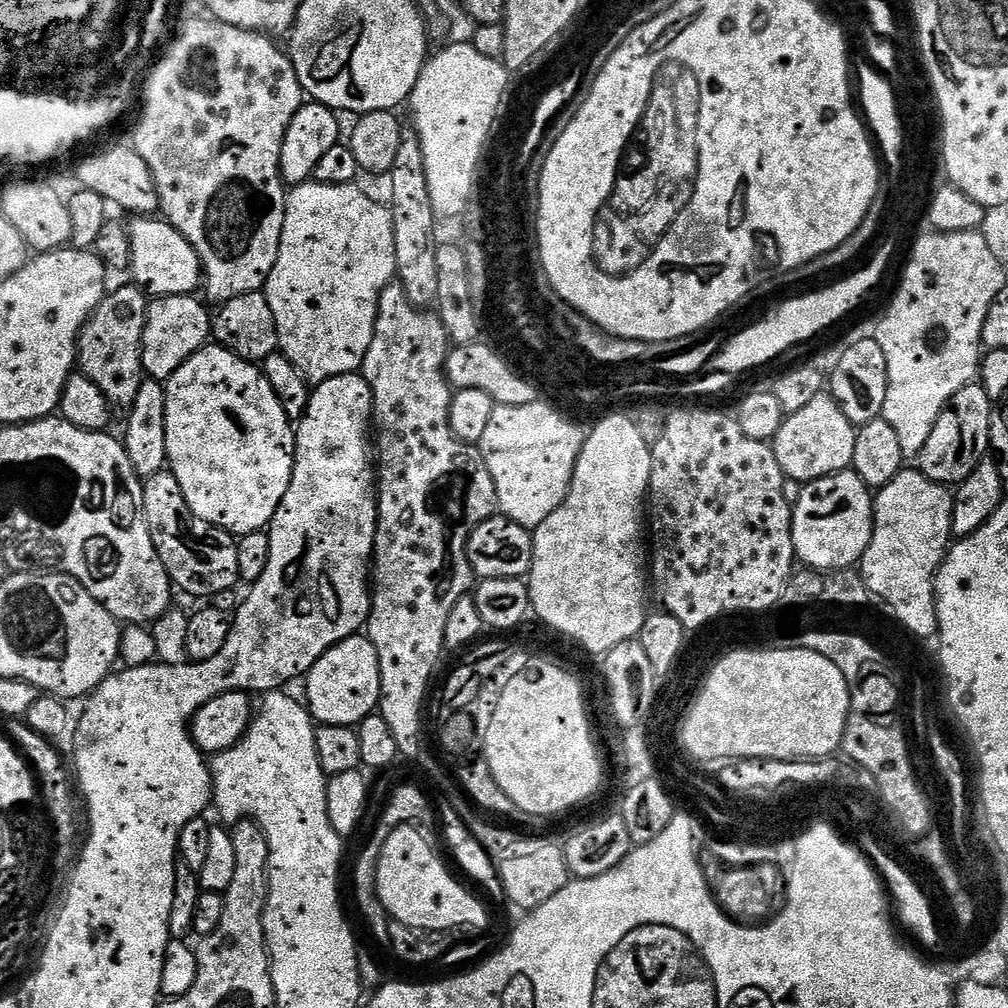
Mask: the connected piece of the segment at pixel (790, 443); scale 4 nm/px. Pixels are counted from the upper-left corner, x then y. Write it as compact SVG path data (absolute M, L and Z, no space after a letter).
M821 394L797 413L785 415L778 434L770 443L785 477L807 482L851 469L857 431L857 425L842 414L835 398L830 394Z

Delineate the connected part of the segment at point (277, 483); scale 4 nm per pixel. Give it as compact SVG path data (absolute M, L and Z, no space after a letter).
M209 342L174 370L164 389L167 467L178 478L190 510L237 538L267 529L292 481L296 433L263 371L253 361L238 358L222 345Z

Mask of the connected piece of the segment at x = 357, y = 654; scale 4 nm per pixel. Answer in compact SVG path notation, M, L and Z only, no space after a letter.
M357 634L338 642L307 674L304 692L308 695L306 707L317 725L333 724L351 728L377 711L380 703L380 667L378 650L367 635Z

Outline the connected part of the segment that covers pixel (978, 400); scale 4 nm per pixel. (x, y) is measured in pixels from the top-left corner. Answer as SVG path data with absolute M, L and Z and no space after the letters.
M973 382L958 390L954 398L944 409L944 413L938 418L934 430L930 433L930 439L926 441L926 446L922 446L922 454L918 458L919 471L931 478L934 482L945 486L959 486L980 464L980 461L989 455L992 443L992 417L994 415L994 402L986 394L984 387Z

